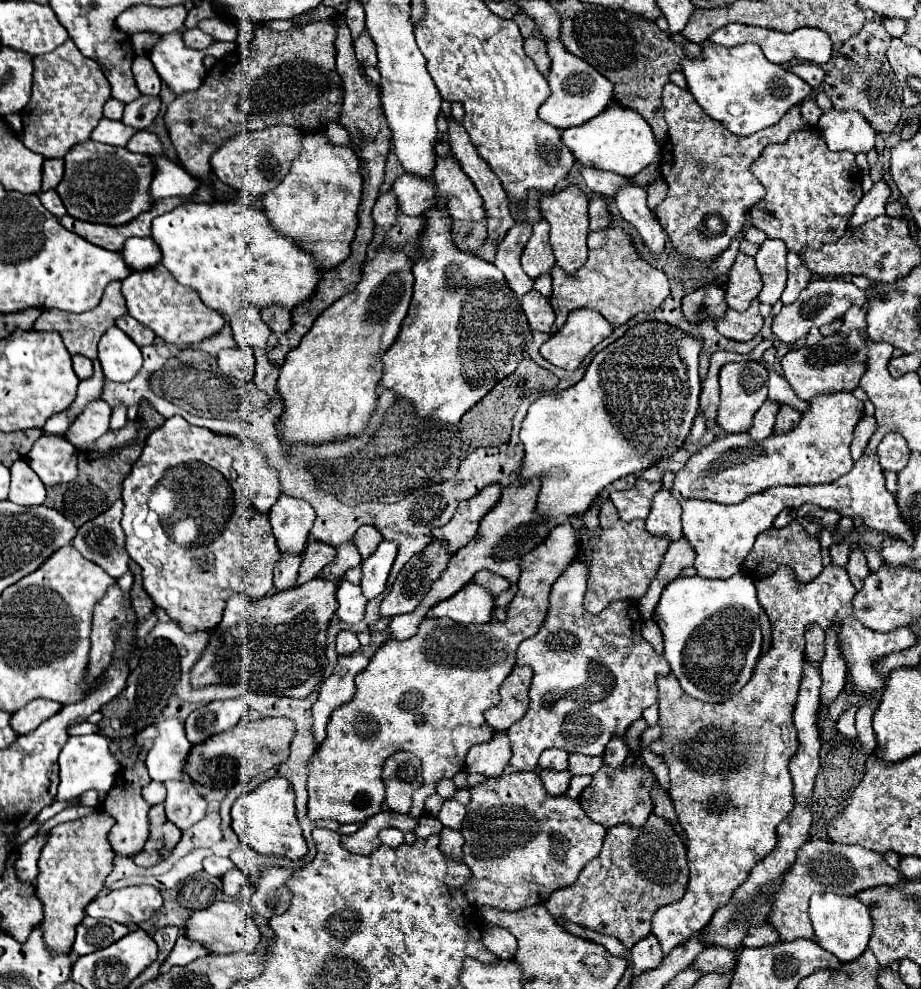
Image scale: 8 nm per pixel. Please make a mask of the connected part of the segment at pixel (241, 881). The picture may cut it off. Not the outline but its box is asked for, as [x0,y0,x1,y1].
[222,868,248,896]

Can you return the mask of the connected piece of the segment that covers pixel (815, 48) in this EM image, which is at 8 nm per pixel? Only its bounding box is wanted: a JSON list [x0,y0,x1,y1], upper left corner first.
[710,24,832,64]

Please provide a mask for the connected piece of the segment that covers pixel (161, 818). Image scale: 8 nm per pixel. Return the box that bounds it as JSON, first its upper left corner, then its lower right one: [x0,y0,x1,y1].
[134,804,182,866]

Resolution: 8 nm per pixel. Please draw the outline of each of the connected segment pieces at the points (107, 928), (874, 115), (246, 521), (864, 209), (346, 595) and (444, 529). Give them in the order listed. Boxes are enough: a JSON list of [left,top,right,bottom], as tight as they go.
[[72,916,128,956],[822,20,902,134],[122,416,280,632],[850,180,890,226],[336,580,366,624],[432,484,502,554]]

